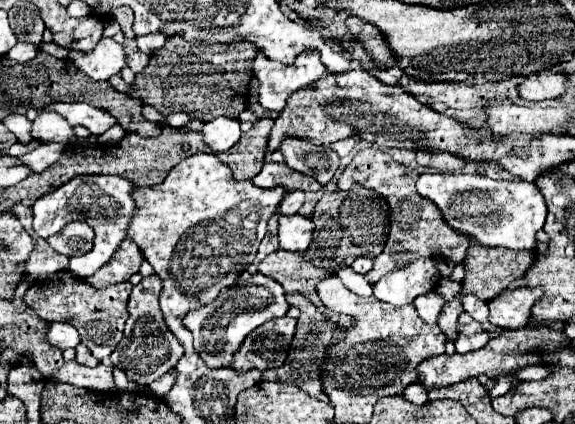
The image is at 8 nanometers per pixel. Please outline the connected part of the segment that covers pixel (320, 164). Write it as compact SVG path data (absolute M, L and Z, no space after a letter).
M285 138L279 150L283 152L285 164L289 168L311 176L321 184L327 184L341 166L339 156L333 150L303 138Z

